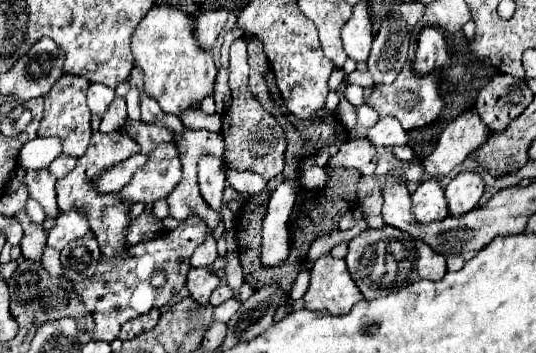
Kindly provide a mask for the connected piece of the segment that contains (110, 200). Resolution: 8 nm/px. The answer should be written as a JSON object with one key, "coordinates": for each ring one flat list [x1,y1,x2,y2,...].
{"coordinates":[[115,130,111,134,101,134,101,132,93,132,91,136,91,144,85,152,85,156,81,156,77,160,77,166,61,180,57,180,57,202,59,202,59,210,61,212,69,212,69,210,77,210,83,212,87,216,89,228,95,234,97,242,99,242,99,250,103,256,113,258,115,254,125,254,127,248,127,228,131,226,133,218,129,214,131,204,125,204,123,198,119,196,119,192,97,192,95,190,95,180,101,176,103,170,113,168,115,164,127,160,129,156,137,154,141,148,135,142,135,138,131,138,125,130]]}

